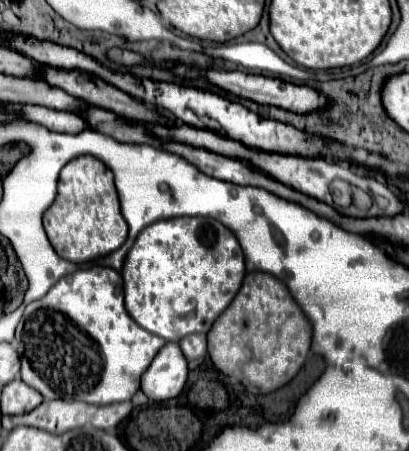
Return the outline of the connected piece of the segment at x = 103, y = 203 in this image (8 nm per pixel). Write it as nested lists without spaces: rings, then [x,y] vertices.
[[[82,155],[64,165],[58,179],[58,195],[44,213],[44,229],[56,253],[72,263],[104,257],[126,241],[128,225],[120,213],[112,171],[100,159]]]

